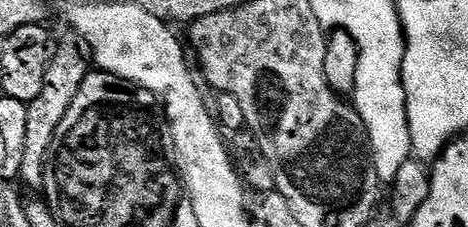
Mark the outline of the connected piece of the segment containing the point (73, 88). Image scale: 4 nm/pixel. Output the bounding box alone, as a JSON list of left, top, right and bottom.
[20,48,87,186]

